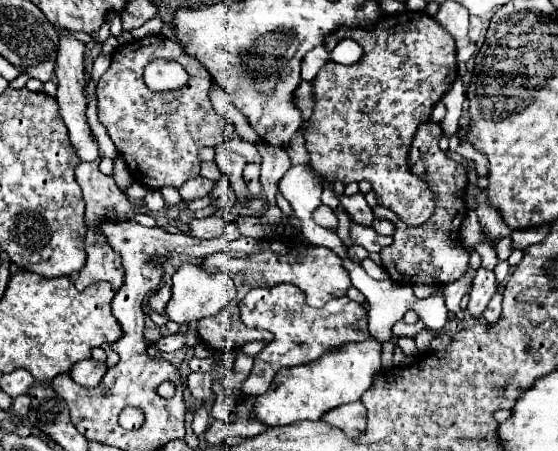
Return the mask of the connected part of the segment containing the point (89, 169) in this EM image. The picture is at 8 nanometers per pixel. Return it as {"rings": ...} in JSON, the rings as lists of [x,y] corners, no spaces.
{"rings":[[[100,157],[94,159],[92,163],[80,161],[80,165],[76,165],[76,181],[82,187],[88,225],[98,227],[102,219],[112,219],[112,221],[134,219],[146,227],[154,227],[156,221],[148,215],[136,213],[126,193],[118,189],[114,179],[98,171],[98,163]]]}

